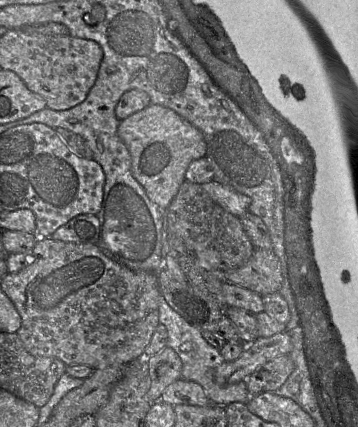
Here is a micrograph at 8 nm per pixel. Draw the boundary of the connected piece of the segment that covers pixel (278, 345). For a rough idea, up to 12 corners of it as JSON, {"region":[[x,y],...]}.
{"region":[[280,332],[244,344],[238,359],[213,371],[221,386],[245,381],[274,358],[288,355],[290,335]]}

